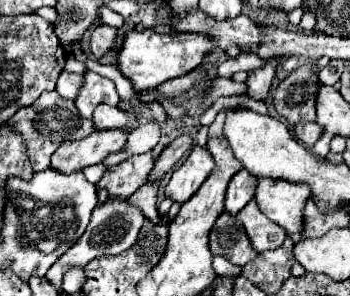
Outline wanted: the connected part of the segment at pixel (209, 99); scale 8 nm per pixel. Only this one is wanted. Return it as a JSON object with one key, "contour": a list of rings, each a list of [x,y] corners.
{"contour":[[[217,77],[217,79],[211,81],[211,87],[209,87],[209,91],[207,91],[207,97],[205,97],[203,107],[209,107],[209,105],[211,105],[217,97],[221,97],[221,95],[243,93],[245,89],[247,89],[245,83],[237,83],[237,81],[233,81],[233,79],[221,79],[221,77]]]}

